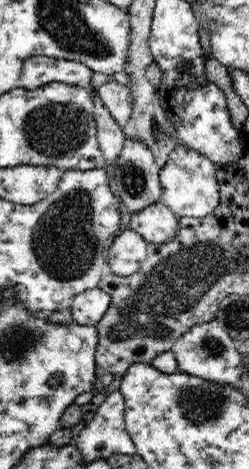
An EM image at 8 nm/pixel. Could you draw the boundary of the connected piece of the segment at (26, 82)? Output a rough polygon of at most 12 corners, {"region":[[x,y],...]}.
{"region":[[36,56],[24,61],[19,86],[60,82],[90,88],[83,63]]}

